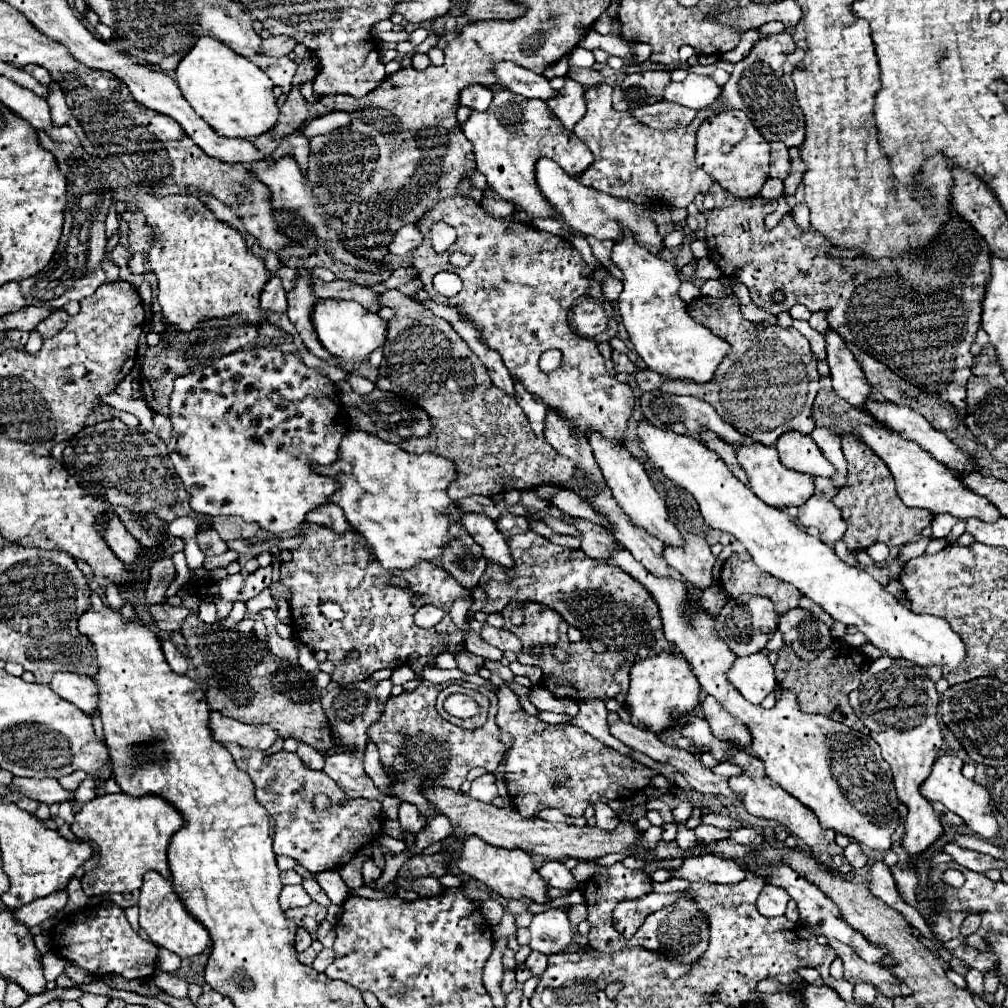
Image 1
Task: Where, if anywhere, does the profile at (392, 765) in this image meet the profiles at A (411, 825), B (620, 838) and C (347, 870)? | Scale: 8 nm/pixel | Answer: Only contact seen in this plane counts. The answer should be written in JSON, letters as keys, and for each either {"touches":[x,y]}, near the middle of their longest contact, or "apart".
{"A":{"touches":[416,807]},"B":{"touches":[427,799]},"C":"apart"}

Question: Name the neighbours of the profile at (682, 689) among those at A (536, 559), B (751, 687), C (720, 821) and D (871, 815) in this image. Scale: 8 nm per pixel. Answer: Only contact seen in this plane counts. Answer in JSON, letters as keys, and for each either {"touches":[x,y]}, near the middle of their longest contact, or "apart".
{"A":{"touches":[655,655]},"B":"apart","C":"apart","D":{"touches":[691,670]}}

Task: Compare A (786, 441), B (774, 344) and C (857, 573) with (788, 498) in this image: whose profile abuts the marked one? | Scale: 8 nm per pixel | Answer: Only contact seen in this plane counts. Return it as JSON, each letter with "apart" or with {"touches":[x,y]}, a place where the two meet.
{"A":{"touches":[789,467]},"B":{"touches":[763,443]},"C":{"touches":[762,500]}}

